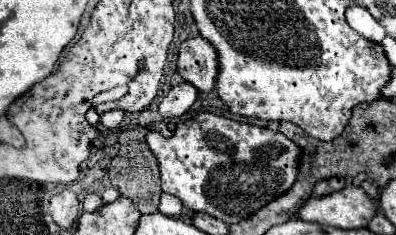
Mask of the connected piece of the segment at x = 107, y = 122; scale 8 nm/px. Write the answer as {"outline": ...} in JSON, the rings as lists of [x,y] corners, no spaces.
{"outline":[[[111,110],[111,112],[105,112],[101,114],[101,124],[107,126],[107,128],[117,128],[121,124],[125,116],[125,110]]]}

